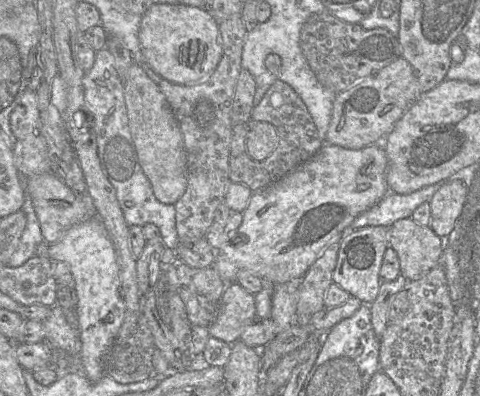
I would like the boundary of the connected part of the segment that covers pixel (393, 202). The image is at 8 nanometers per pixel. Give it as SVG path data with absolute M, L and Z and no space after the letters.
M456 176L409 194L398 194L389 190L379 202L361 213L349 227L353 231L368 226L389 227L399 219L411 217L421 204L429 202L435 192L449 180L456 180Z

